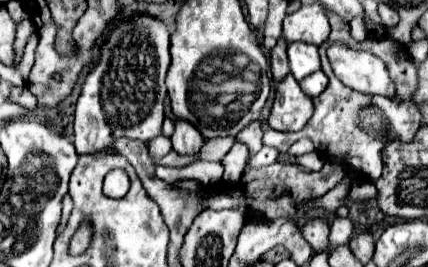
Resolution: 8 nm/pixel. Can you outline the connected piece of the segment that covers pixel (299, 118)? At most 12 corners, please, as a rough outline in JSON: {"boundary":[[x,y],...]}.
{"boundary":[[288,73],[276,87],[268,125],[300,131],[312,99]]}

